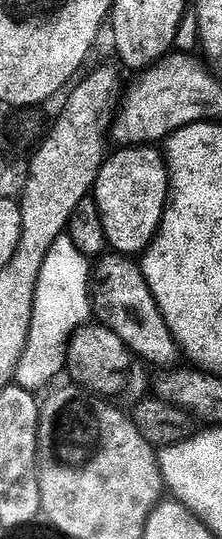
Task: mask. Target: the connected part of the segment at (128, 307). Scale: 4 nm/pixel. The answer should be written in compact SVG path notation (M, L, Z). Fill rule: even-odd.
M118 254L115 258L106 256L101 259L93 271L92 278L95 283L98 282L118 282L118 286L110 286L106 290L106 294L110 298L114 298L114 302L118 306L122 306L118 310L118 314L122 318L114 318L114 314L110 310L106 310L102 314L101 321L109 325L110 329L118 331L120 340L124 340L124 344L130 347L131 354L143 359L145 354L158 354L158 358L162 358L162 354L172 354L179 357L180 347L178 339L170 340L174 337L172 332L166 334L166 346L154 346L154 338L158 338L158 330L166 330L168 324L162 326L164 316L158 318L161 308L154 310L154 305L158 303L156 296L152 292L152 288L148 284L148 280L142 271L141 261L125 258L124 255Z

